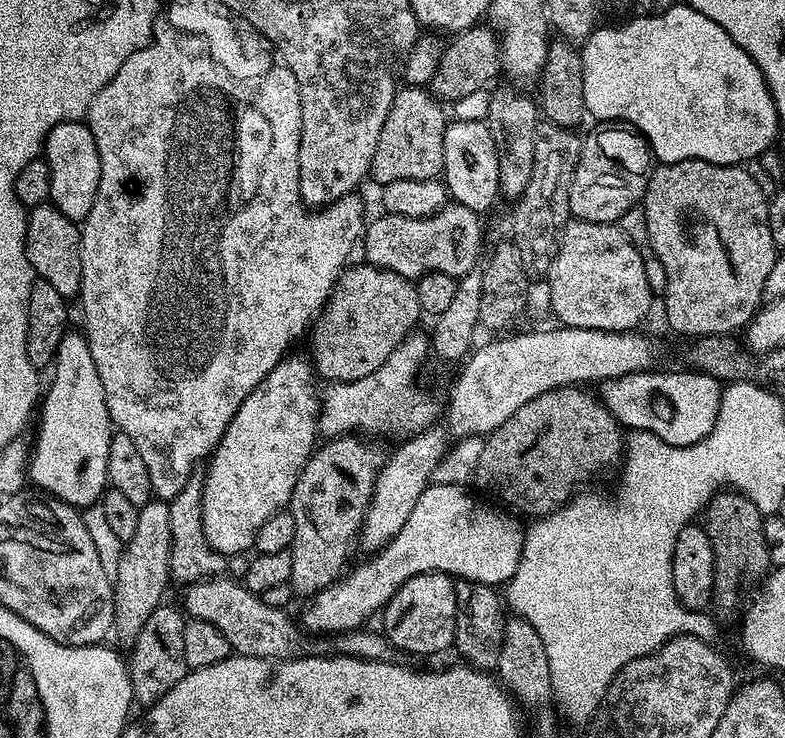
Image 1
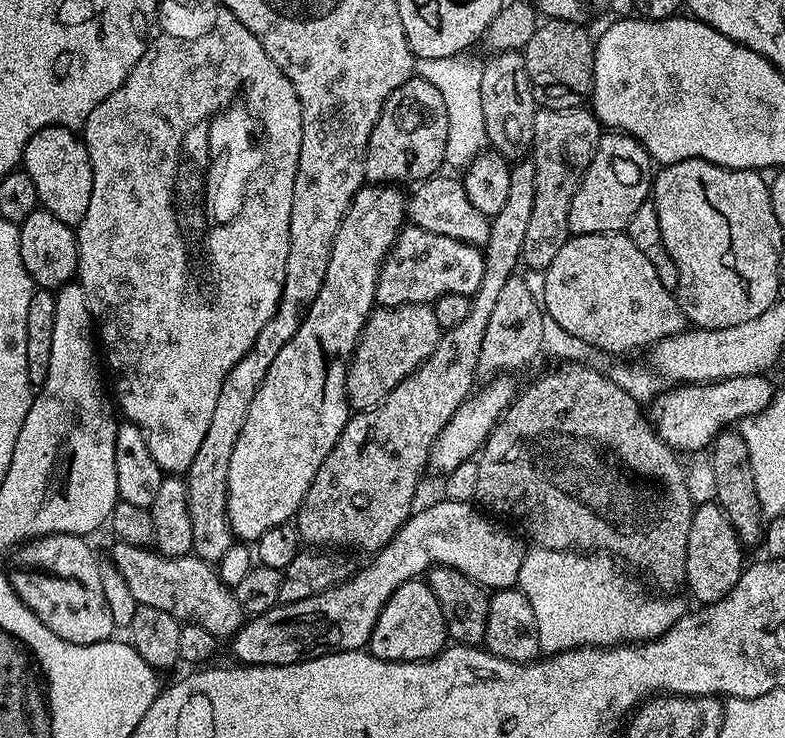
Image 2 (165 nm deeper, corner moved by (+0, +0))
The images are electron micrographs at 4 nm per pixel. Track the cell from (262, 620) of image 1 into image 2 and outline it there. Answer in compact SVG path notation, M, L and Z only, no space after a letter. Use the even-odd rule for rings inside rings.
M113 543L110 562L122 574L122 582L130 586L130 594L139 605L154 606L154 610L166 610L181 625L193 624L202 626L202 630L210 630L210 634L217 638L231 638L236 635L237 630L246 622L244 607L238 602L235 591L229 585L221 582L220 575L213 565L205 560L199 560L197 556L161 556L159 552L151 547L139 548L129 544Z

